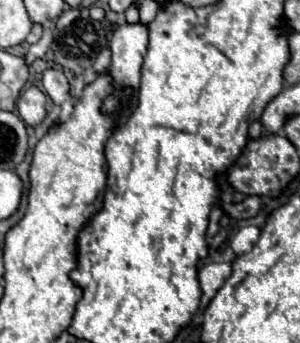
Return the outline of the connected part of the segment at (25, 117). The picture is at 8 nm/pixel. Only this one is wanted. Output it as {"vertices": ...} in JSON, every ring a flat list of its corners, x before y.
{"vertices":[[30,85,28,89,22,91,16,107,18,107,18,115,22,117,22,121,26,125,36,127,46,117,46,95,38,87]]}

